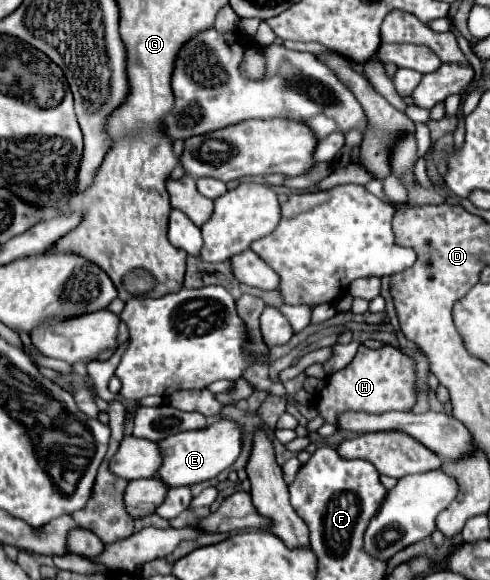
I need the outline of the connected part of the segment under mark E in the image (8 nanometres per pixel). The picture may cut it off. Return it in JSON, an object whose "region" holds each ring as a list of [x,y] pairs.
{"region":[[[220,421],[220,423],[200,429],[200,431],[184,431],[184,433],[166,437],[158,443],[158,447],[160,447],[160,455],[162,455],[162,465],[156,473],[156,477],[168,487],[194,485],[194,483],[216,477],[218,473],[228,469],[238,459],[240,431],[232,421]]]}

